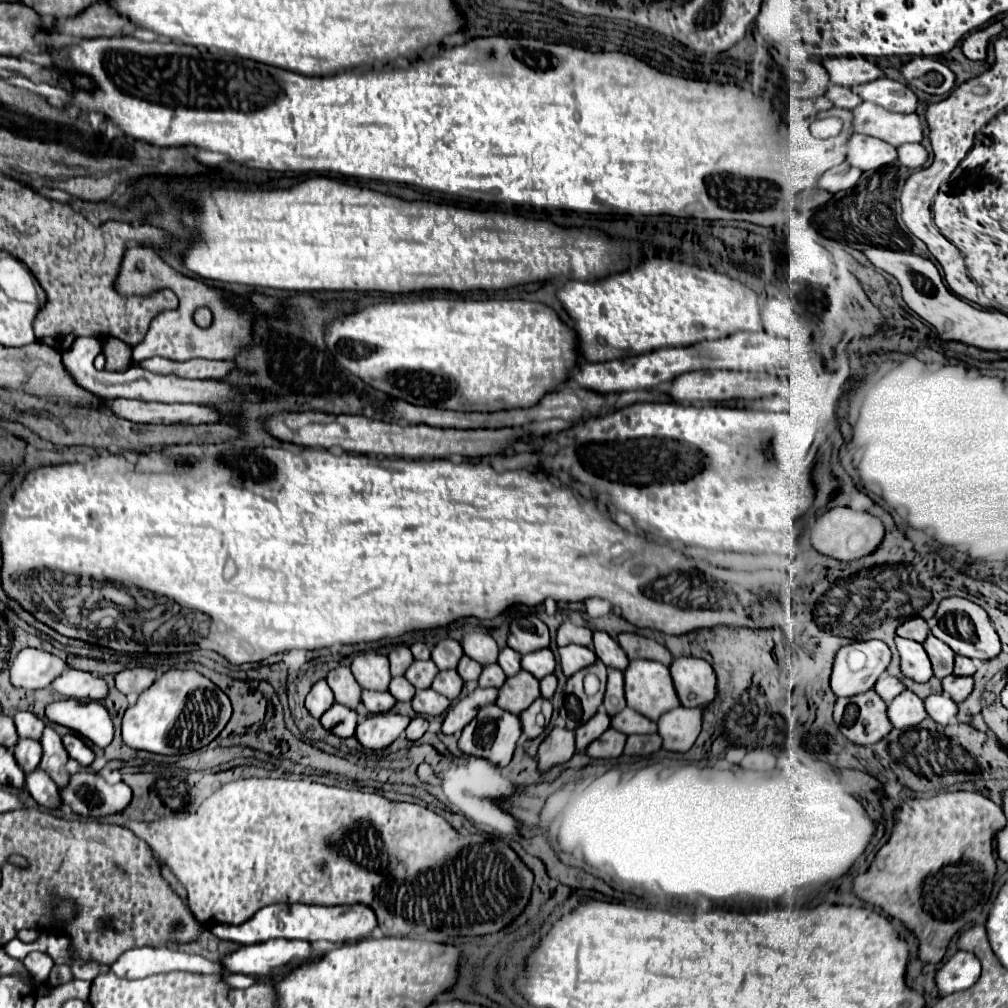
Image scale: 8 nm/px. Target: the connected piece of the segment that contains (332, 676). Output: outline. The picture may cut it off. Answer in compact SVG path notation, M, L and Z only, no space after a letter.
M338 666L338 668L330 670L326 682L332 688L336 702L346 704L346 706L350 706L354 710L360 706L360 690L362 688L356 682L356 678L352 676L348 666Z

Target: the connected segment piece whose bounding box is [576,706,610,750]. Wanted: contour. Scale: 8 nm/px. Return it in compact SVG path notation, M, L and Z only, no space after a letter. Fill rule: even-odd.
M600 706L600 710L582 726L576 728L576 748L582 750L586 748L592 740L596 740L604 730L610 728L610 716L606 714L606 710Z

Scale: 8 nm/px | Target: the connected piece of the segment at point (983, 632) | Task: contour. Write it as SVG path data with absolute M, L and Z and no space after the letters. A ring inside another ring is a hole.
M944 598L940 600L936 614L932 620L928 620L930 634L952 646L952 650L960 656L972 658L972 660L990 660L1000 654L1000 640L992 624L988 622L988 614L974 602L966 598Z

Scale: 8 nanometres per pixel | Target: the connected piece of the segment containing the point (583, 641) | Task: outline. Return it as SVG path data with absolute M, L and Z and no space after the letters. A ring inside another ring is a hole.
M562 622L556 632L556 644L558 646L580 644L592 648L592 630L586 626L576 626L572 622Z

